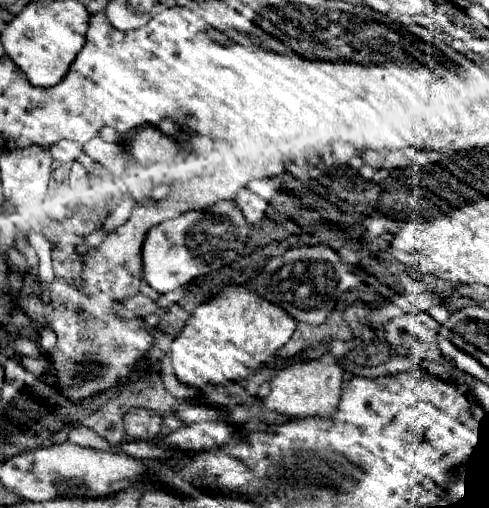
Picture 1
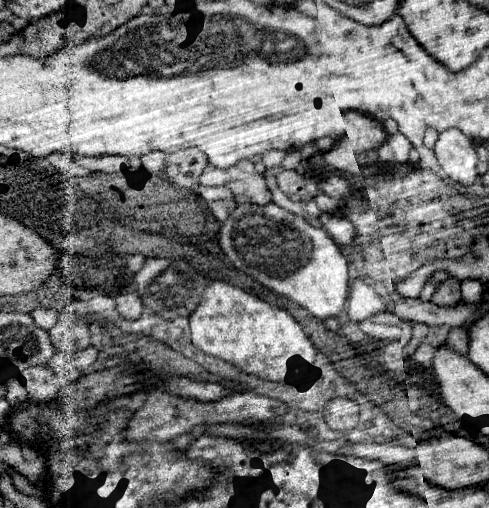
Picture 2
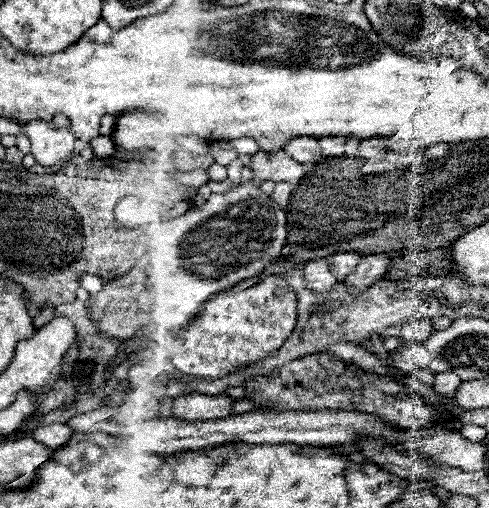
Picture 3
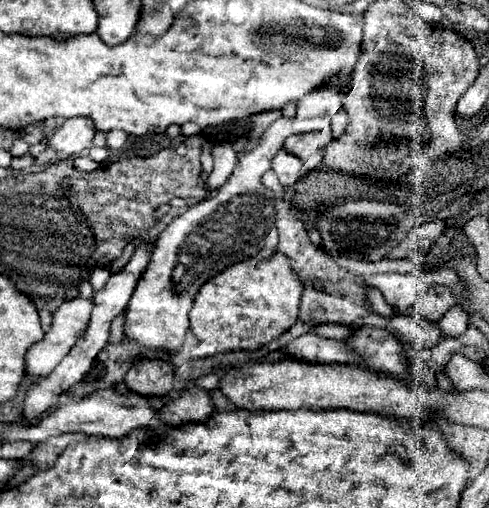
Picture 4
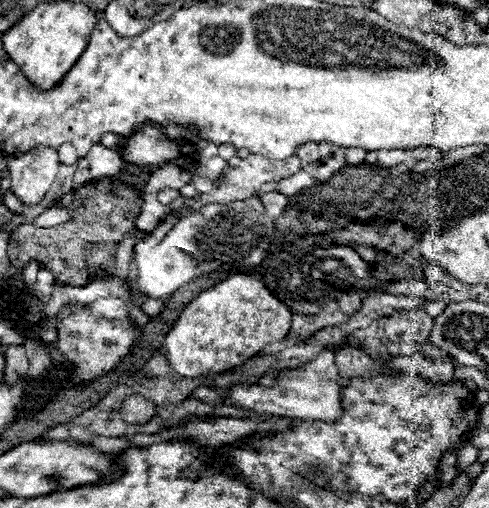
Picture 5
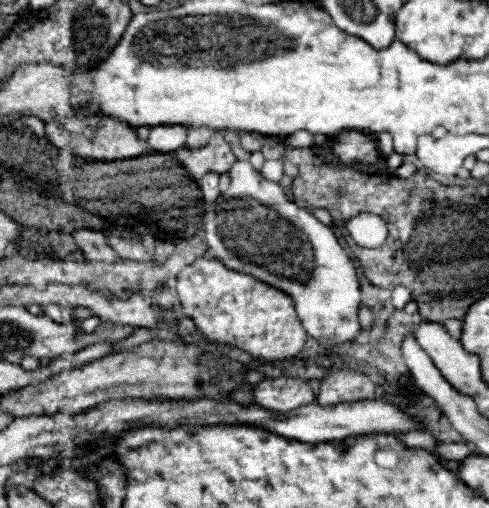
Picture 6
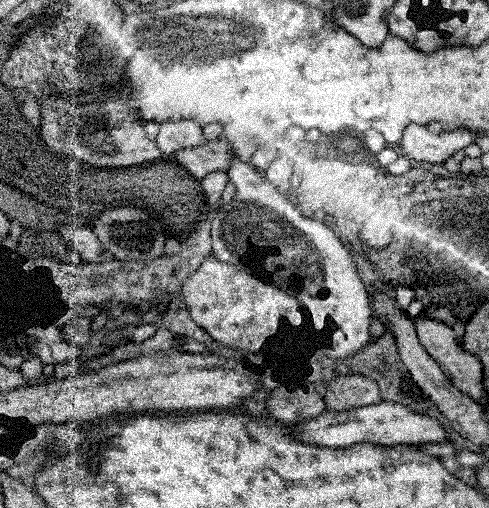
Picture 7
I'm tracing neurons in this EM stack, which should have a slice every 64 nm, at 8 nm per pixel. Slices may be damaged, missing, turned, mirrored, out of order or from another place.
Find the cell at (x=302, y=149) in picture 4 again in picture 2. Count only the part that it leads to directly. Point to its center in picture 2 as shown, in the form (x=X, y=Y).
(x=243, y=180)

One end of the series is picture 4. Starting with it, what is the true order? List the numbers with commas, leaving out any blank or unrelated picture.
4, 7, 6, 3, 2, 5, 1

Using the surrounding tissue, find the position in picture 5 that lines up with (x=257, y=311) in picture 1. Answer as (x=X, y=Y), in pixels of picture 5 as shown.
(x=253, y=307)

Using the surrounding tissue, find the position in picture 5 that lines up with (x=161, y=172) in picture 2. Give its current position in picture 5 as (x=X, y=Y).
(x=340, y=163)

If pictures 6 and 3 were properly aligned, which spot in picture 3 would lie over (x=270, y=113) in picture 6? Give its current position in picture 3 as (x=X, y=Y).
(x=224, y=116)

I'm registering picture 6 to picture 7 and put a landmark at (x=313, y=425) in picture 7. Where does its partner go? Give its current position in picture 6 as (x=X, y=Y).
(x=306, y=420)

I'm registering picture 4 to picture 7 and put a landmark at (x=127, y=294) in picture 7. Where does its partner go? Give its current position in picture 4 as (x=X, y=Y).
(x=363, y=297)

